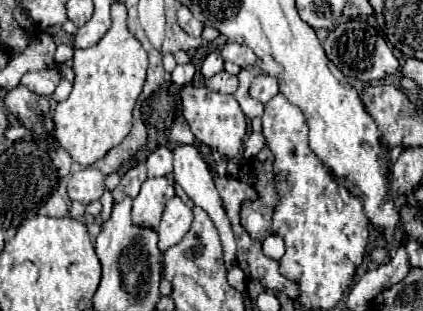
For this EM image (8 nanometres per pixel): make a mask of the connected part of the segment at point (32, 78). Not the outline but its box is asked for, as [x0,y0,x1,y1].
[21,70,61,96]

